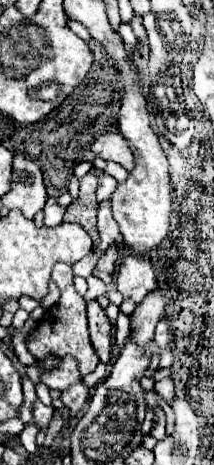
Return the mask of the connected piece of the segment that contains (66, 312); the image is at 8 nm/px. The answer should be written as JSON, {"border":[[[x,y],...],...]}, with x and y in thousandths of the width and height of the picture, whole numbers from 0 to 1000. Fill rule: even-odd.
{"border":[[[271,563],[243,581],[243,602],[271,611],[280,619],[280,649],[252,654],[243,662],[224,662],[196,680],[196,688],[178,692],[159,718],[131,727],[121,748],[140,753],[140,761],[159,770],[196,770],[196,761],[271,761],[290,766],[346,766],[364,774],[364,796],[388,809],[421,804],[449,787],[458,787],[458,770],[449,757],[430,748],[421,723],[411,723],[411,692],[402,692],[402,645],[355,628],[346,619],[346,602],[336,602],[336,581],[318,568]]]}

